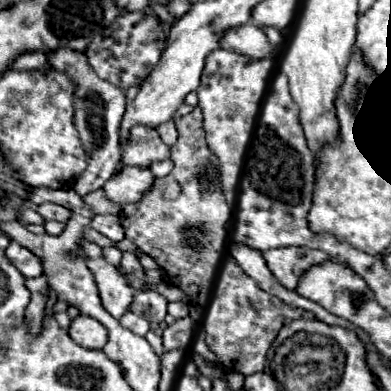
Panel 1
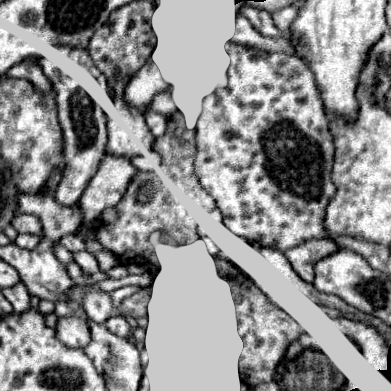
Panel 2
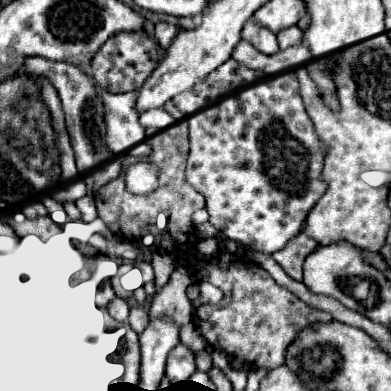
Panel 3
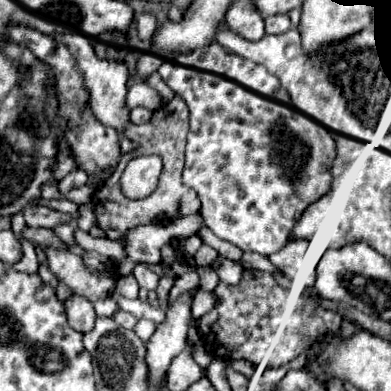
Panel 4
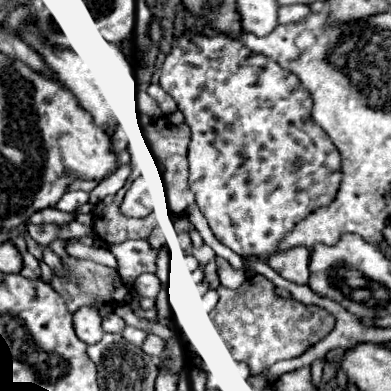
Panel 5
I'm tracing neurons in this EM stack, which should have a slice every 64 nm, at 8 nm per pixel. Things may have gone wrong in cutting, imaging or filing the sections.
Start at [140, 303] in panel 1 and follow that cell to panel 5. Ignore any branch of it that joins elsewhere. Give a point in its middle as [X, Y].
[148, 285]

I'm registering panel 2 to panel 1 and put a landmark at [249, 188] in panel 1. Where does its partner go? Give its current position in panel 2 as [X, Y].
[270, 186]

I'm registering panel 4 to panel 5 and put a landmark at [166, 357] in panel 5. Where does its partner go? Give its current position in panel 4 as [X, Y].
[161, 345]

